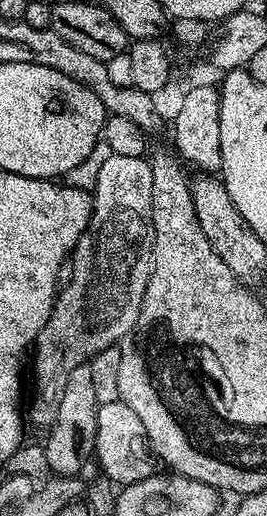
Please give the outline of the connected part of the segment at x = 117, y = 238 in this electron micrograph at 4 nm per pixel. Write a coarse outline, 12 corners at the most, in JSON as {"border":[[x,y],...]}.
{"border":[[106,158],[31,349],[27,417],[129,336],[151,279],[151,167]]}

